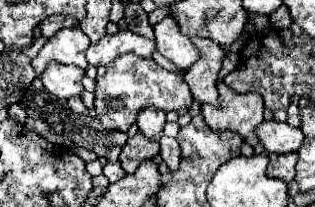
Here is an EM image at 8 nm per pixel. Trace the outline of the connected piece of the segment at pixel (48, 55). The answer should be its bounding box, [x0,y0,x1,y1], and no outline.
[33,27,89,75]

